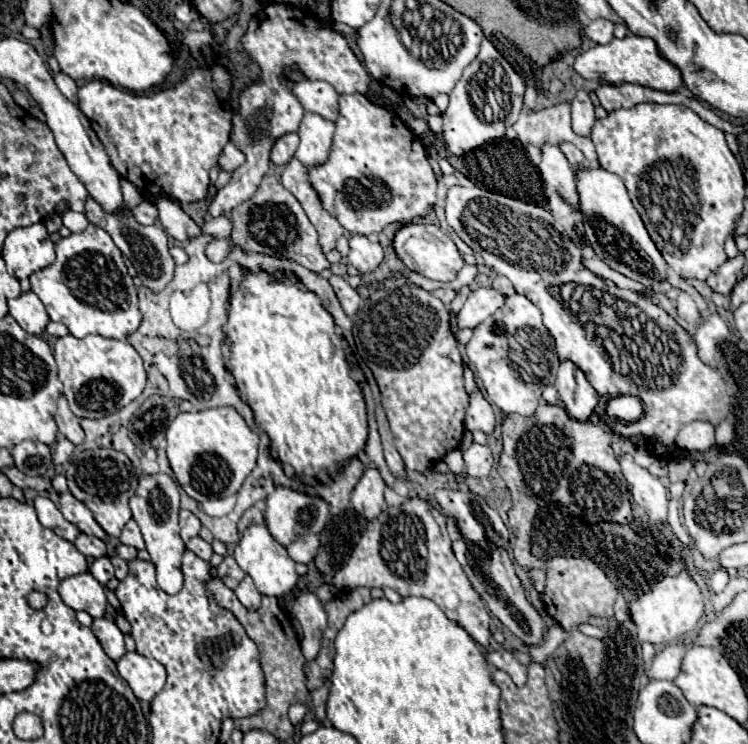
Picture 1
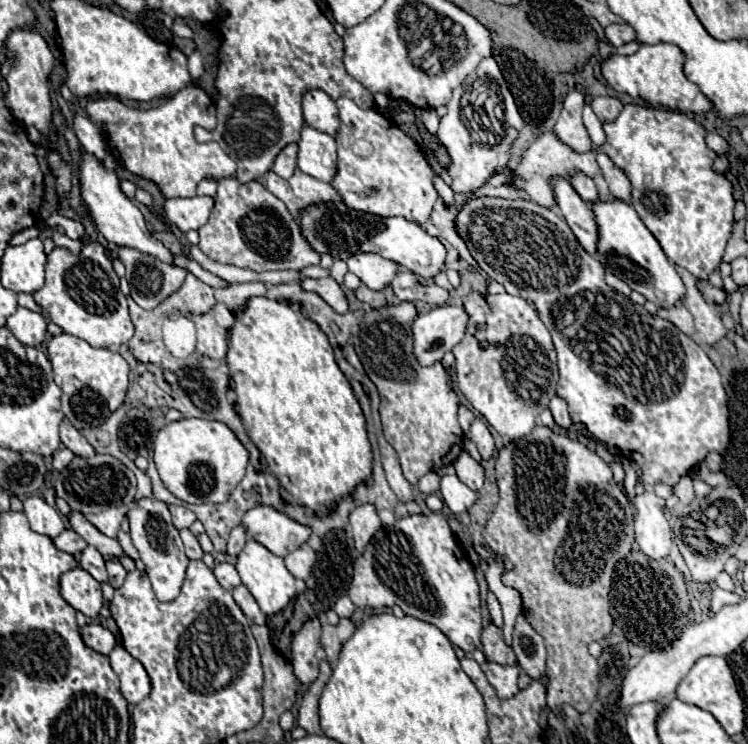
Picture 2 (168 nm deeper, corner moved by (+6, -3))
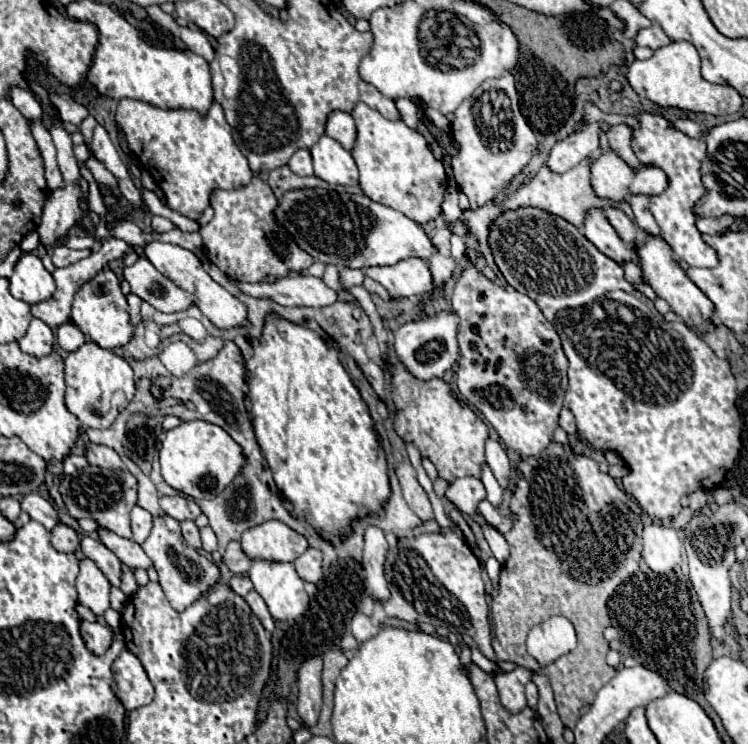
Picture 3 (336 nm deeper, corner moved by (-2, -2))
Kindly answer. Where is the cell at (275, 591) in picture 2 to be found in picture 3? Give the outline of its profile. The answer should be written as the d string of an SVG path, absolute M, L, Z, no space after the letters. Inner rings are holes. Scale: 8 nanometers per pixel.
M259 558L251 564L247 574L255 590L267 602L273 620L295 620L307 610L309 596L303 590L303 580L291 562Z

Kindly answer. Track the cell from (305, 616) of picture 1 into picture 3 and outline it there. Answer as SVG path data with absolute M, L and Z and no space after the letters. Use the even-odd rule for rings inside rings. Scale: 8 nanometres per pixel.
M311 656L301 664L297 672L297 684L299 684L297 710L307 726L317 722L321 710L321 690L323 690L321 670L323 670L323 658Z

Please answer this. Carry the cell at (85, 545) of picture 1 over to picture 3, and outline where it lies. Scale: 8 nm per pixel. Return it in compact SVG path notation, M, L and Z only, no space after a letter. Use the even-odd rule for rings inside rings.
M57 524L55 530L51 530L51 534L53 534L51 544L53 544L53 548L59 550L59 552L75 552L75 550L79 548L79 544L81 544L77 530L71 528L71 526Z

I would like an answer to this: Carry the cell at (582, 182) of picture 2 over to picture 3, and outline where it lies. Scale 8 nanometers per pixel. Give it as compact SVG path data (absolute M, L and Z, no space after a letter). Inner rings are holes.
M607 206L605 208L605 216L611 222L611 226L617 230L617 234L621 236L621 240L631 246L631 238L637 238L637 228L633 226L633 222L627 218L627 214L615 206Z

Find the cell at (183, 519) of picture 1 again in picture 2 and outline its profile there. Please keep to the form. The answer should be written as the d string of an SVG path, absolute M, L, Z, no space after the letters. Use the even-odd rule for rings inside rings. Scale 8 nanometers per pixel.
M169 505L169 511L173 515L173 525L177 529L183 529L183 527L191 527L191 523L197 519L193 511L189 511L187 507L181 507L181 505Z

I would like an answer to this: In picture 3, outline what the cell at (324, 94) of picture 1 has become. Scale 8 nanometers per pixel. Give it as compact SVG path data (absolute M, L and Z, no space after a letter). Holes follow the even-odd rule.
M341 110L331 112L327 118L327 124L325 124L325 134L335 138L337 142L341 142L343 148L351 150L351 146L355 142L355 134L357 134L351 114L341 112Z

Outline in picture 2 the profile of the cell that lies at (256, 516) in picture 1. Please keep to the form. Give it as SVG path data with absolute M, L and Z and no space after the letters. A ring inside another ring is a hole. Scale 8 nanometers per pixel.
M239 525L231 531L231 537L229 537L229 545L227 545L227 555L229 557L237 557L239 551L243 549L243 543L247 541L247 535L245 535L245 529Z

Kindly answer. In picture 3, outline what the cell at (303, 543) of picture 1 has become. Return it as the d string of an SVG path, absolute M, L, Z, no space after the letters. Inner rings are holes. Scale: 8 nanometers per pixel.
M307 548L297 560L295 560L295 568L299 572L299 576L307 582L317 584L319 578L323 578L323 570L321 570L321 550L317 548Z

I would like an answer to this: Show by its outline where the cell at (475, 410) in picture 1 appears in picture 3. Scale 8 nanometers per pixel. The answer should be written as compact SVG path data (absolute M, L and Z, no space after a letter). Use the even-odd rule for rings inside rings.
M487 438L487 442L485 442L485 460L487 460L489 468L493 470L501 488L505 488L509 484L511 466L509 466L509 460L507 460L507 454L505 454L503 446L493 438Z

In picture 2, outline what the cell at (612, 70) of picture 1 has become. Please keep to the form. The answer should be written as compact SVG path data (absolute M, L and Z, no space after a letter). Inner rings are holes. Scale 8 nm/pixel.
M659 43L659 45L641 45L639 51L631 57L623 55L611 55L603 63L603 77L607 83L619 91L627 93L633 99L643 99L649 105L657 107L669 107L677 111L693 111L693 113L709 113L713 111L713 103L699 91L695 83L691 83L685 73L683 73L683 61L685 55L679 51L679 47L669 45L669 43Z

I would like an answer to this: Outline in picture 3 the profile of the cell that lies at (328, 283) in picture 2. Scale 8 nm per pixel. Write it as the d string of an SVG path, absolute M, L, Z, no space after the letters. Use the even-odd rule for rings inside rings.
M285 276L281 280L277 280L275 284L243 284L237 282L239 290L243 290L249 296L255 298L273 298L275 302L283 304L283 306L331 306L337 302L337 292L333 288L329 288L321 278L309 278L309 276Z

